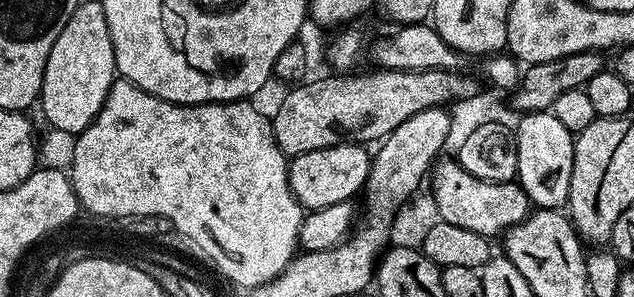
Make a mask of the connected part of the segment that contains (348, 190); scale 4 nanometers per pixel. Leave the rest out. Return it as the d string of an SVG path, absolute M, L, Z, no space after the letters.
M345 143L329 149L306 151L288 162L288 182L292 193L305 210L330 207L334 203L352 201L368 183L372 157L360 143Z

